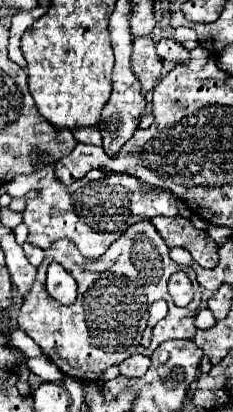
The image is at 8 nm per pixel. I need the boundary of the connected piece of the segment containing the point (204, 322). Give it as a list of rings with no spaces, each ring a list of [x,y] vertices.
[[[202,308],[198,314],[196,314],[196,326],[202,328],[202,330],[210,330],[216,326],[216,320],[212,316],[212,312],[208,308]]]

